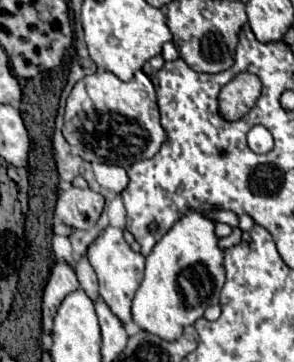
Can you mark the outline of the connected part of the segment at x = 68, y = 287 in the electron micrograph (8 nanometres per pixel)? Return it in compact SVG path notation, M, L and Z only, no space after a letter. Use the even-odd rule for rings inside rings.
M57 262L51 270L51 276L43 294L43 328L47 334L53 332L53 318L57 314L59 304L69 292L77 288L79 288L79 280L75 276L75 270L63 262Z

